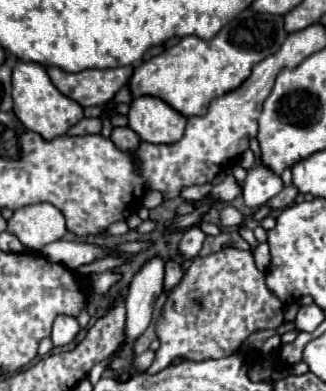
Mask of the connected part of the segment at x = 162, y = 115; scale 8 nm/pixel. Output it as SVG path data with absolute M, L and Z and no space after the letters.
M142 95L130 105L128 127L134 129L142 141L174 143L184 135L186 117L172 109L166 101L152 95Z

